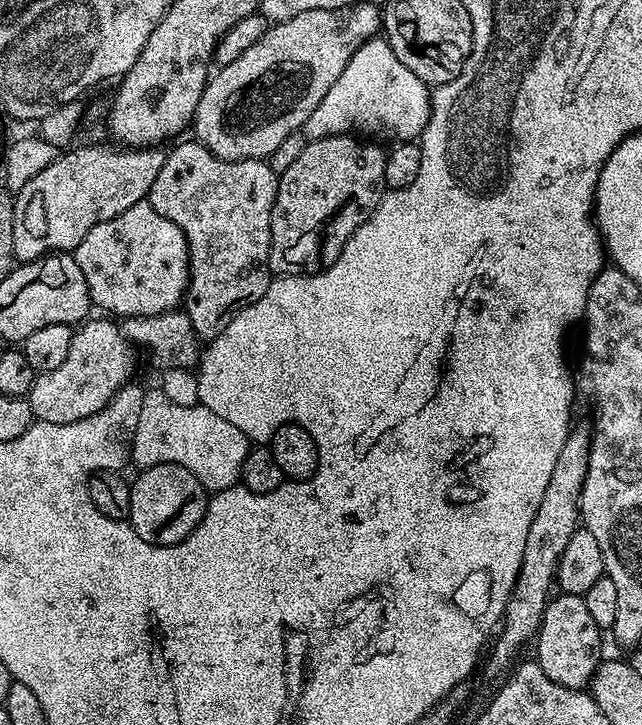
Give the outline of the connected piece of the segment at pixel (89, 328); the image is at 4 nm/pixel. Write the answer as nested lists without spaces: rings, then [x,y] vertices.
[[[100,319],[104,320],[83,321],[72,333],[70,354],[66,354],[66,359],[55,370],[39,373],[30,386],[26,399],[39,423],[78,422],[105,408],[112,395],[135,377],[132,376],[136,372],[134,345],[124,337],[124,329],[115,319]]]

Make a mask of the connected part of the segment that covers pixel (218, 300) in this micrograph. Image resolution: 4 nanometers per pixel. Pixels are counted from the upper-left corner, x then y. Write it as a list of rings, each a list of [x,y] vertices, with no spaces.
[[[189,138],[165,155],[146,203],[182,230],[188,247],[188,291],[182,301],[197,337],[210,342],[246,306],[266,294],[270,222],[278,174],[264,160],[223,160]]]

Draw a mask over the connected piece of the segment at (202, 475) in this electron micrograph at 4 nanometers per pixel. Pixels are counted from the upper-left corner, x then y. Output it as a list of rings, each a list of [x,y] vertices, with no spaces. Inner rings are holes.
[[[161,390],[145,391],[142,414],[138,419],[138,430],[134,430],[134,438],[130,445],[130,460],[133,465],[137,464],[137,469],[153,468],[159,464],[177,464],[190,470],[190,474],[194,474],[194,478],[198,478],[198,482],[205,492],[224,494],[235,489],[232,487],[237,487],[242,462],[246,462],[249,451],[248,436],[242,434],[242,430],[238,430],[238,426],[230,426],[230,422],[218,418],[218,414],[214,414],[214,410],[206,410],[199,403],[192,406],[178,406],[177,403],[170,402]]]

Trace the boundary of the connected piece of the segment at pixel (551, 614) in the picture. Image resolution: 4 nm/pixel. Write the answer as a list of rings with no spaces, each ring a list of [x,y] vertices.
[[[553,595],[548,605],[544,607],[542,622],[536,632],[535,663],[540,665],[546,678],[558,682],[558,686],[587,689],[592,683],[596,665],[602,660],[600,636],[602,636],[602,630],[594,622],[583,596]]]

